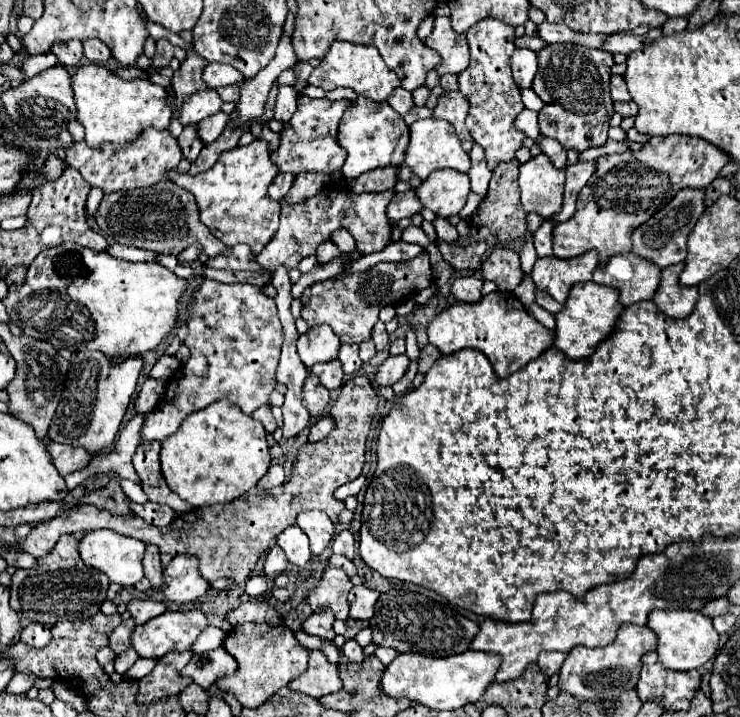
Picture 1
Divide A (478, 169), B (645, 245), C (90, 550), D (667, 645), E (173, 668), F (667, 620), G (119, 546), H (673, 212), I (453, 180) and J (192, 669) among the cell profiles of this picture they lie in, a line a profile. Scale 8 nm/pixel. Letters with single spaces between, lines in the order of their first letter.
A
B H
C G
D F
E
I
J

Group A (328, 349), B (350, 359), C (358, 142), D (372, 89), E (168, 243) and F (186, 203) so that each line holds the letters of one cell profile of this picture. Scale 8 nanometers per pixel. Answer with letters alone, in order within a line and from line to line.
A
B
C
D
E F

